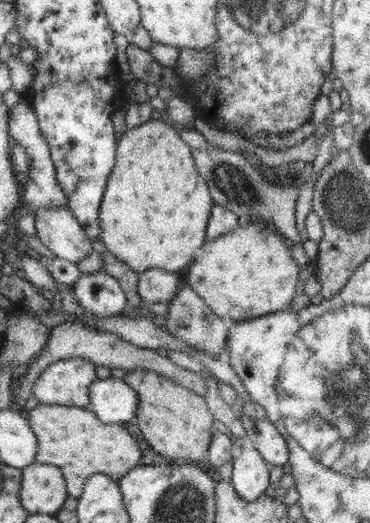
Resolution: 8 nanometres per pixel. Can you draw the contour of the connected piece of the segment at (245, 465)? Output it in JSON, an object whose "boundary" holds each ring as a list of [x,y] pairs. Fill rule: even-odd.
{"boundary":[[[246,445],[241,455],[233,461],[232,487],[247,502],[253,502],[265,494],[269,483],[270,466],[250,445]]]}

